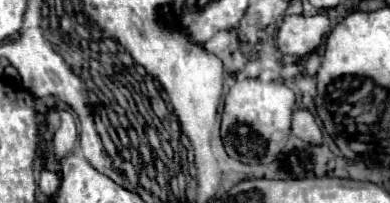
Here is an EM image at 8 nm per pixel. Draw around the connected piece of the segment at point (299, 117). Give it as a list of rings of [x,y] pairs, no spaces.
[[[303,109],[303,111],[297,111],[293,115],[293,125],[291,125],[291,133],[295,137],[299,137],[301,141],[309,143],[309,145],[321,145],[323,143],[323,137],[321,137],[321,129],[317,127],[313,115]]]

